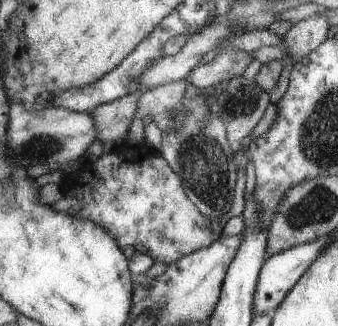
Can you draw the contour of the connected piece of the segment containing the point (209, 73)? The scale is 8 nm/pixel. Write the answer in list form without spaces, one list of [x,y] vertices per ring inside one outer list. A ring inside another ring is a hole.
[[[245,50],[218,51],[213,61],[205,65],[197,64],[184,77],[185,82],[195,89],[215,86],[219,81],[241,76],[246,65],[251,61],[250,53]]]

